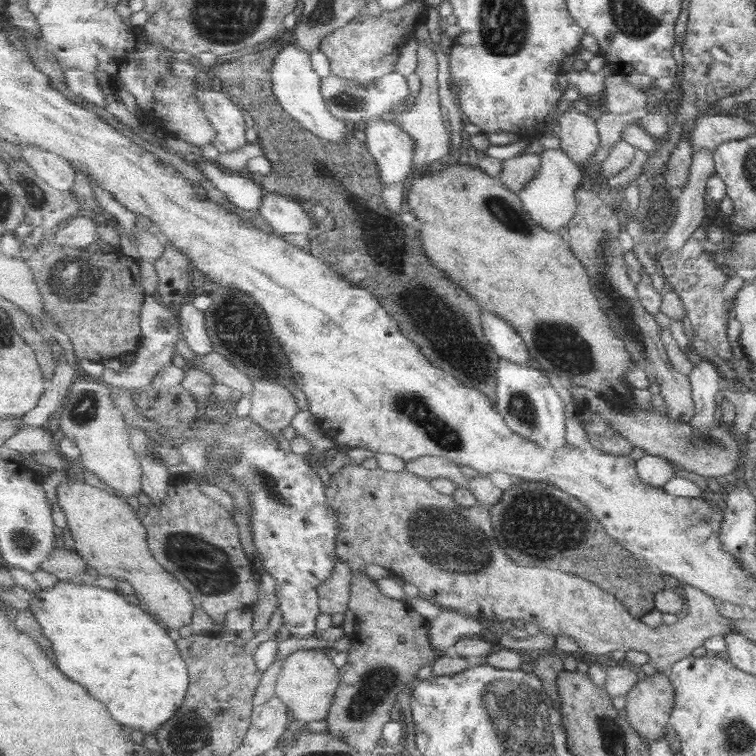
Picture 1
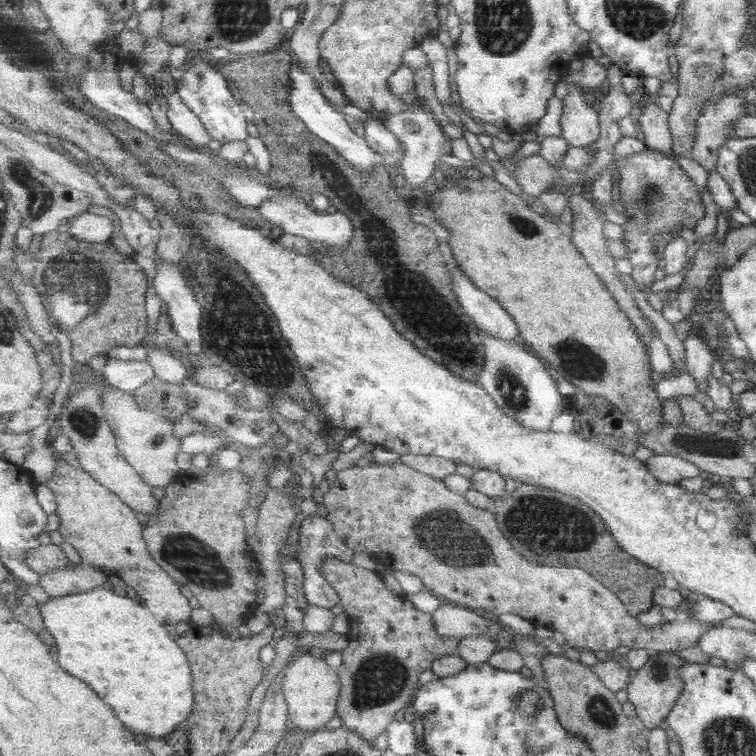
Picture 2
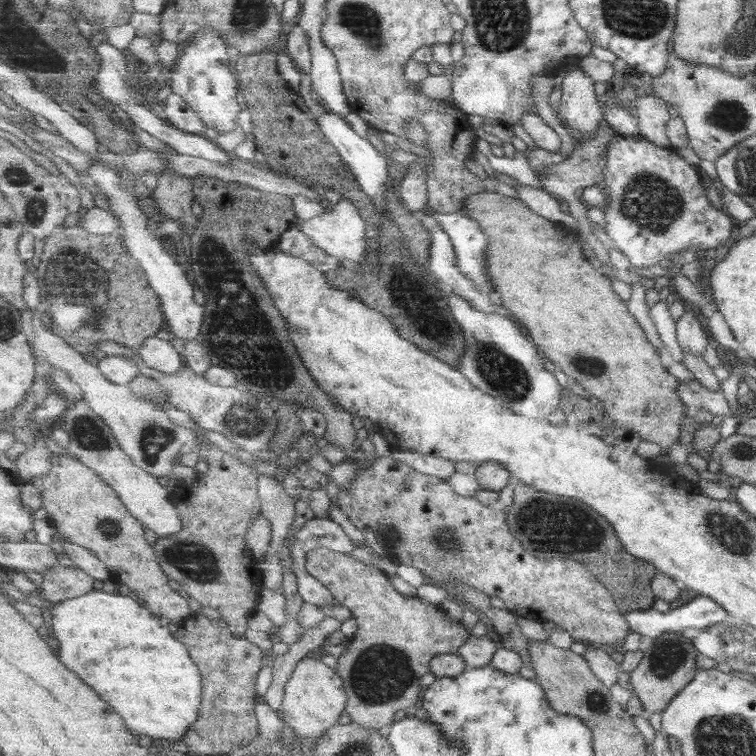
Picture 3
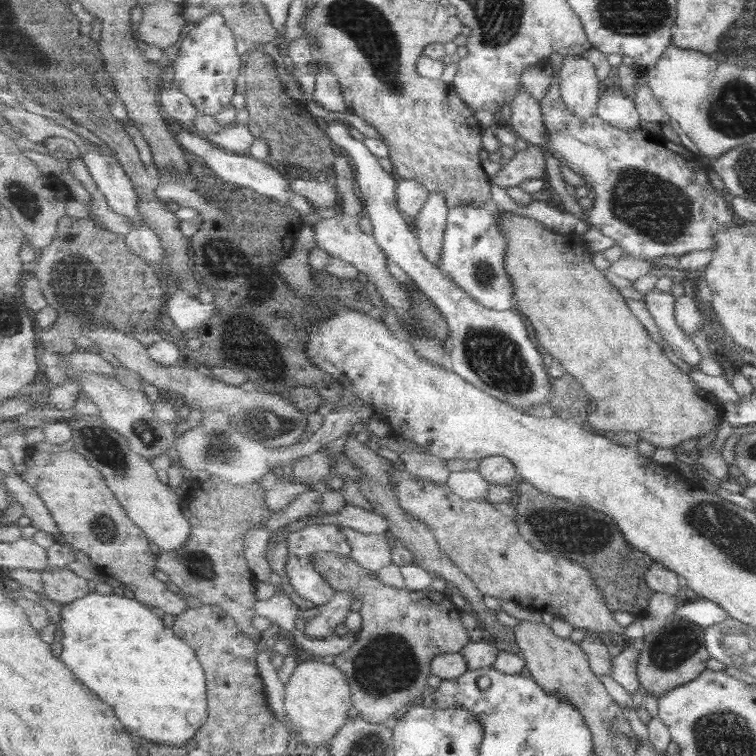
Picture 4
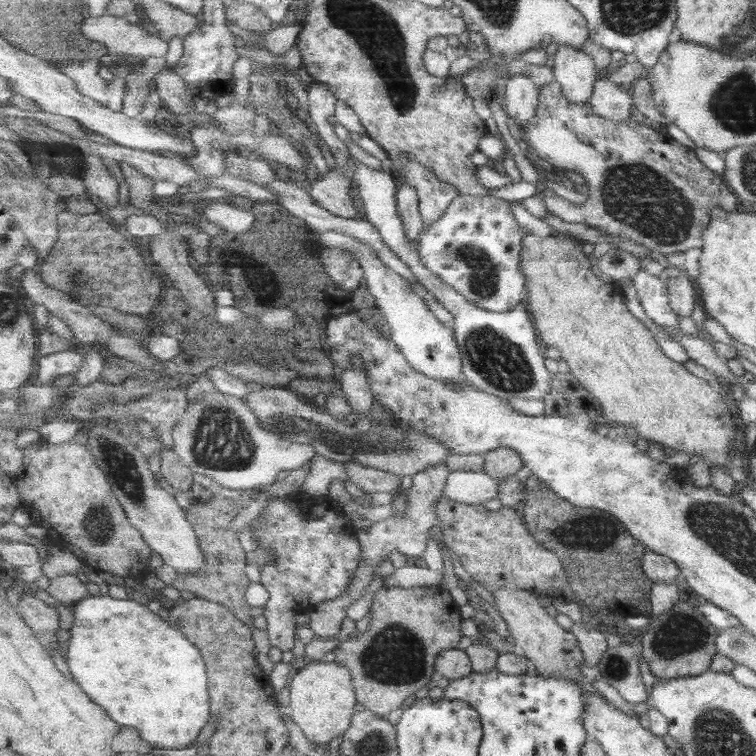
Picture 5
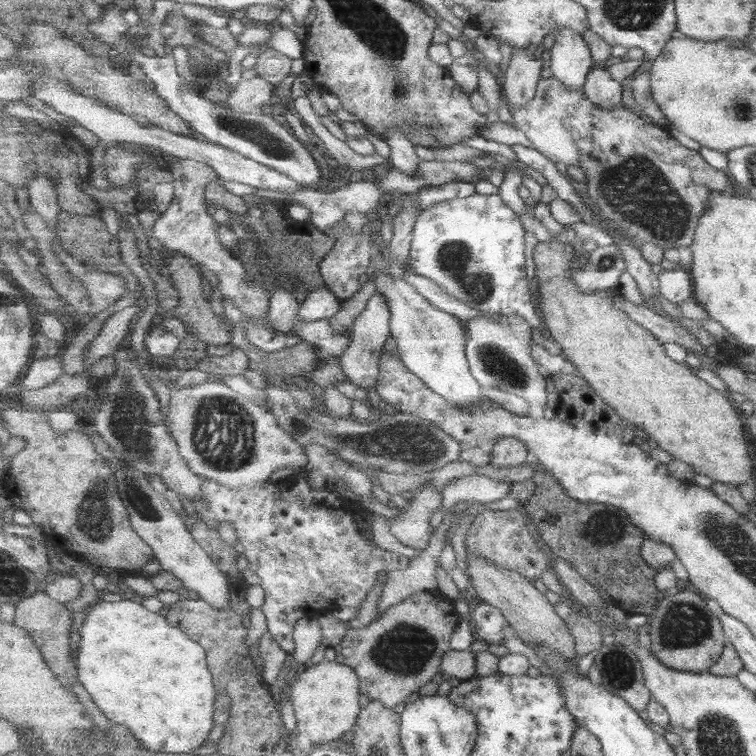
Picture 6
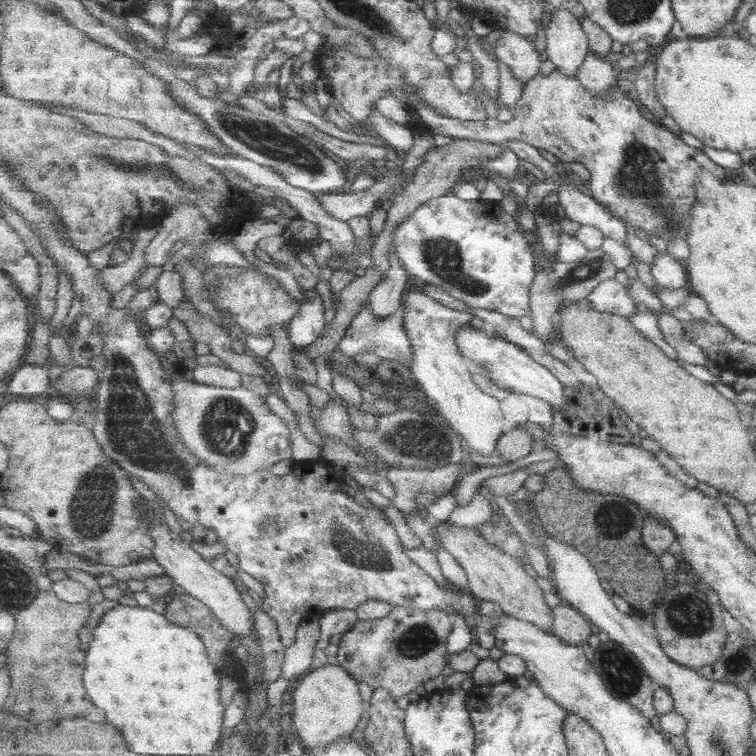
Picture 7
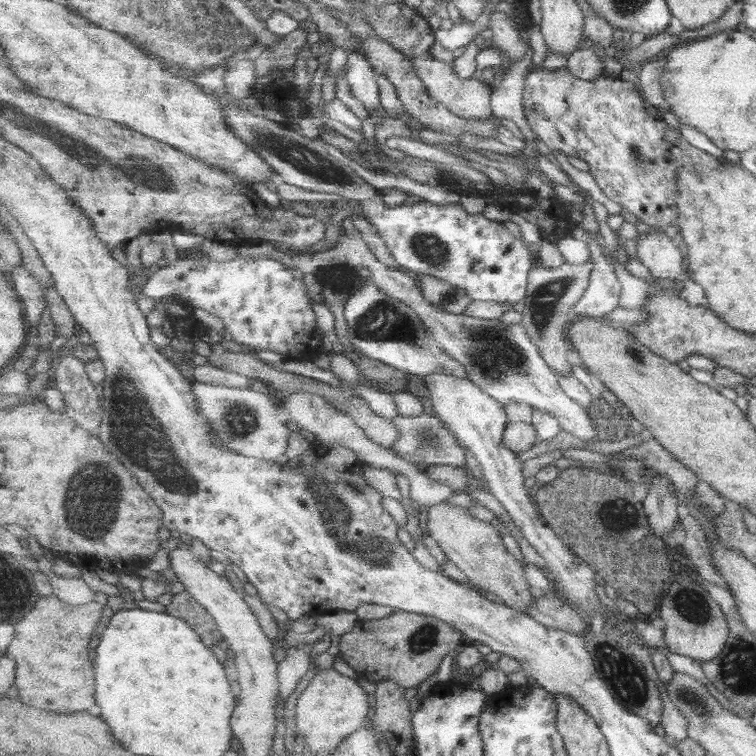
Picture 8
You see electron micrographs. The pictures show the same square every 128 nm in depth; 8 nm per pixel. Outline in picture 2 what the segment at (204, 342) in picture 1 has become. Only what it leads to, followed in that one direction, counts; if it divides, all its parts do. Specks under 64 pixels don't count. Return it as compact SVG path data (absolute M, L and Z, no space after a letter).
M153 258L155 264L155 277L153 279L155 292L164 300L167 305L167 314L171 318L173 332L184 340L186 346L191 348L191 352L195 354L203 354L203 336L202 336L202 304L195 300L193 290L188 289L183 269L169 265L161 259Z

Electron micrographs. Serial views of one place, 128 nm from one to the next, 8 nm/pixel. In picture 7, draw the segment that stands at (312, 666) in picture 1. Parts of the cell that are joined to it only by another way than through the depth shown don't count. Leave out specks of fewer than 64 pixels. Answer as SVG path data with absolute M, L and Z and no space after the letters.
M329 661L321 668L313 669L301 677L301 683L293 693L293 735L309 751L356 735L355 728L361 722L368 705L359 696L357 680L339 664Z

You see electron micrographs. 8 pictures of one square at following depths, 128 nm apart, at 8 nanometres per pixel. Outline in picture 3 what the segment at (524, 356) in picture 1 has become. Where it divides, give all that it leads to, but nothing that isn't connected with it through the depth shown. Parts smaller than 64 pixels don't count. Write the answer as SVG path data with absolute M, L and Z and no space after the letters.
M429 208L421 213L427 223L429 234L432 235L429 271L440 280L447 291L462 294L477 310L501 312L507 316L509 312L503 306L495 304L495 298L492 298L490 294L483 294L476 284L459 270L451 237L441 229L439 221L434 218L435 213Z

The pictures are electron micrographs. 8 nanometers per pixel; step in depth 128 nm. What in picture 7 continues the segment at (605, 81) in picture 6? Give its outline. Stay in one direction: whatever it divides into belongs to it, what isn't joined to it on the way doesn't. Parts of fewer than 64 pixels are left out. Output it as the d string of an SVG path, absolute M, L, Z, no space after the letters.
M590 52L575 77L592 94L606 94L616 86L621 76L614 63L605 61L602 57Z

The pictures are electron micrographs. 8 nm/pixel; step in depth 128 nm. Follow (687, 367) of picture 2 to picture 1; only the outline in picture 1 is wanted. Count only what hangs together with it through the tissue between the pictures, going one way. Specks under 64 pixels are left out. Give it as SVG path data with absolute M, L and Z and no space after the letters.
M704 358L697 365L692 365L687 378L694 404L694 415L687 423L694 430L707 430L713 422L717 422L718 408L713 398L723 380L717 376L714 365Z

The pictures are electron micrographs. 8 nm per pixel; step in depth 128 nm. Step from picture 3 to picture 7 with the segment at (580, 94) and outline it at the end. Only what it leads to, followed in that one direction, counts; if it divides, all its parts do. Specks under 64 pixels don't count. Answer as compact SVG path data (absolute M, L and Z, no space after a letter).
M560 8L555 14L551 14L545 35L548 60L554 63L556 70L567 76L576 76L579 67L591 52L582 21L570 10Z

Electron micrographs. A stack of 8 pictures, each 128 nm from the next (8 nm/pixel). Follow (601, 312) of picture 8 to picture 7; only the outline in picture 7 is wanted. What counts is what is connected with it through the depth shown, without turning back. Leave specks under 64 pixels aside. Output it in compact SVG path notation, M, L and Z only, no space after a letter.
M614 278L604 280L588 296L591 304L600 311L623 317L631 317L638 311L636 302L630 297L628 288Z

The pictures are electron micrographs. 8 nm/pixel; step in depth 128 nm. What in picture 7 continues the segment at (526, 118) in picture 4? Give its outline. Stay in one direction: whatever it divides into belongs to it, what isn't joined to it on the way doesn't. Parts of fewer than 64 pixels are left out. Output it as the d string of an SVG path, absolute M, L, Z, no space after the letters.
M504 30L500 40L490 50L496 58L504 62L514 74L514 78L527 84L541 72L539 51L535 50L533 41L515 31Z

